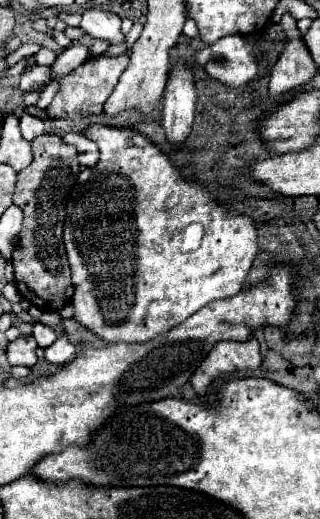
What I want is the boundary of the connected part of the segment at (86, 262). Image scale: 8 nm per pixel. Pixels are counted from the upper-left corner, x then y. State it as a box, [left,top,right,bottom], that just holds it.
[64,125,258,343]

